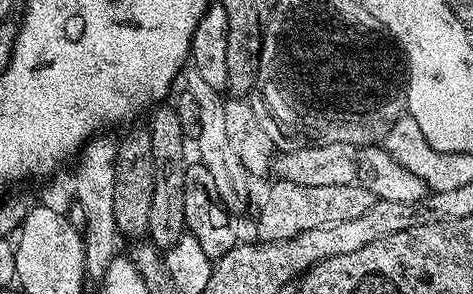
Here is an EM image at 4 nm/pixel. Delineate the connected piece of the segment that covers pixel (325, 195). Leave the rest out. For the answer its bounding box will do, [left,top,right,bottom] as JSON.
[258,179,376,242]

